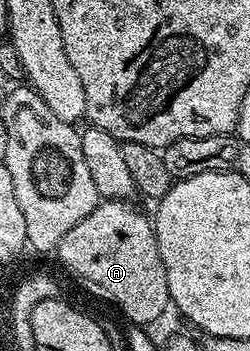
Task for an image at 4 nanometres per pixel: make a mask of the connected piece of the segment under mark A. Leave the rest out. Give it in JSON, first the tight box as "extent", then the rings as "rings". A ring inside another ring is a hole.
{"extent":[55,199,170,325],"rings":[[[107,199],[98,202],[97,208],[75,229],[67,232],[67,237],[58,245],[55,252],[56,258],[61,258],[61,263],[90,291],[98,295],[105,303],[114,303],[133,325],[149,325],[153,323],[165,310],[170,310],[169,286],[167,273],[163,269],[163,261],[157,244],[157,232],[153,230],[153,219],[145,216],[137,207],[132,207],[132,202],[123,199]]]}

